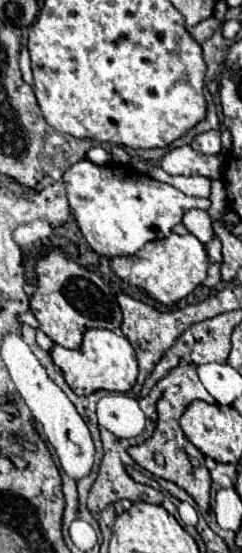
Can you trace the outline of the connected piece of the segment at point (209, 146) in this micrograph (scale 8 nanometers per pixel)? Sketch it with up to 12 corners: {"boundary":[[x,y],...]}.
{"boundary":[[206,131],[202,139],[202,153],[220,153],[220,131]]}

